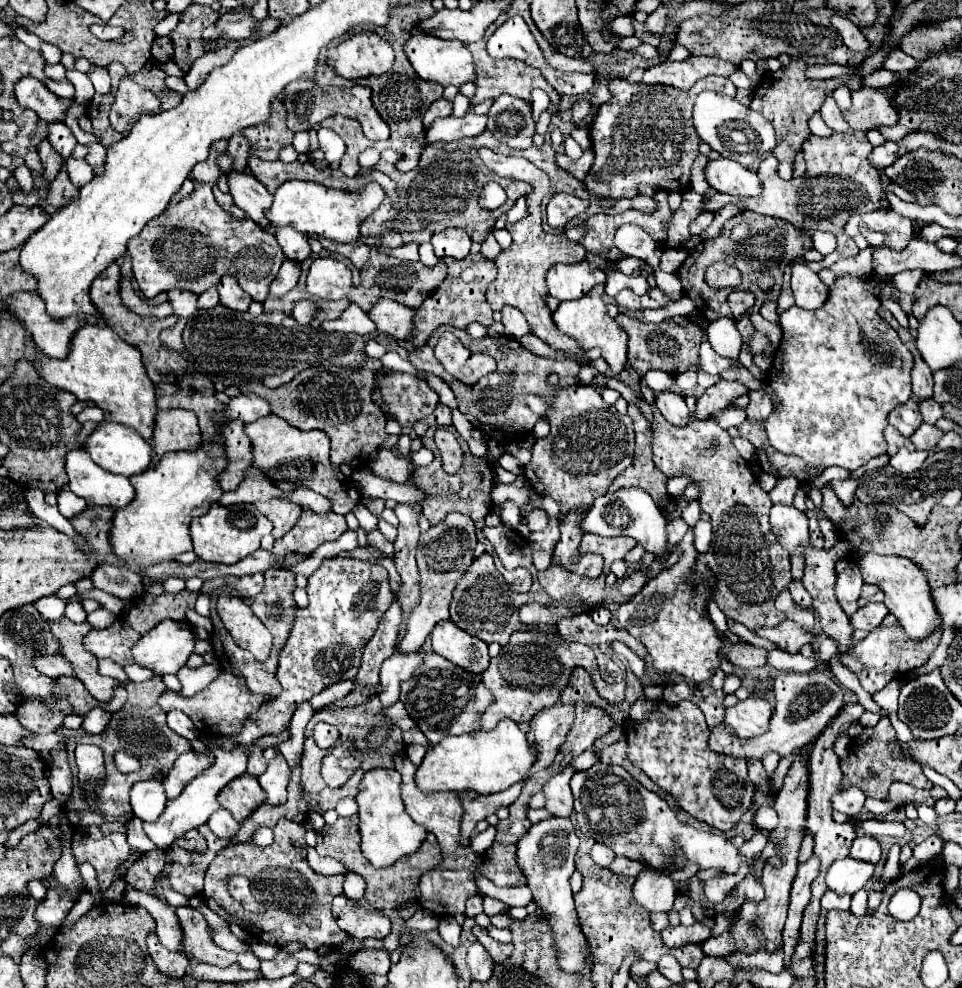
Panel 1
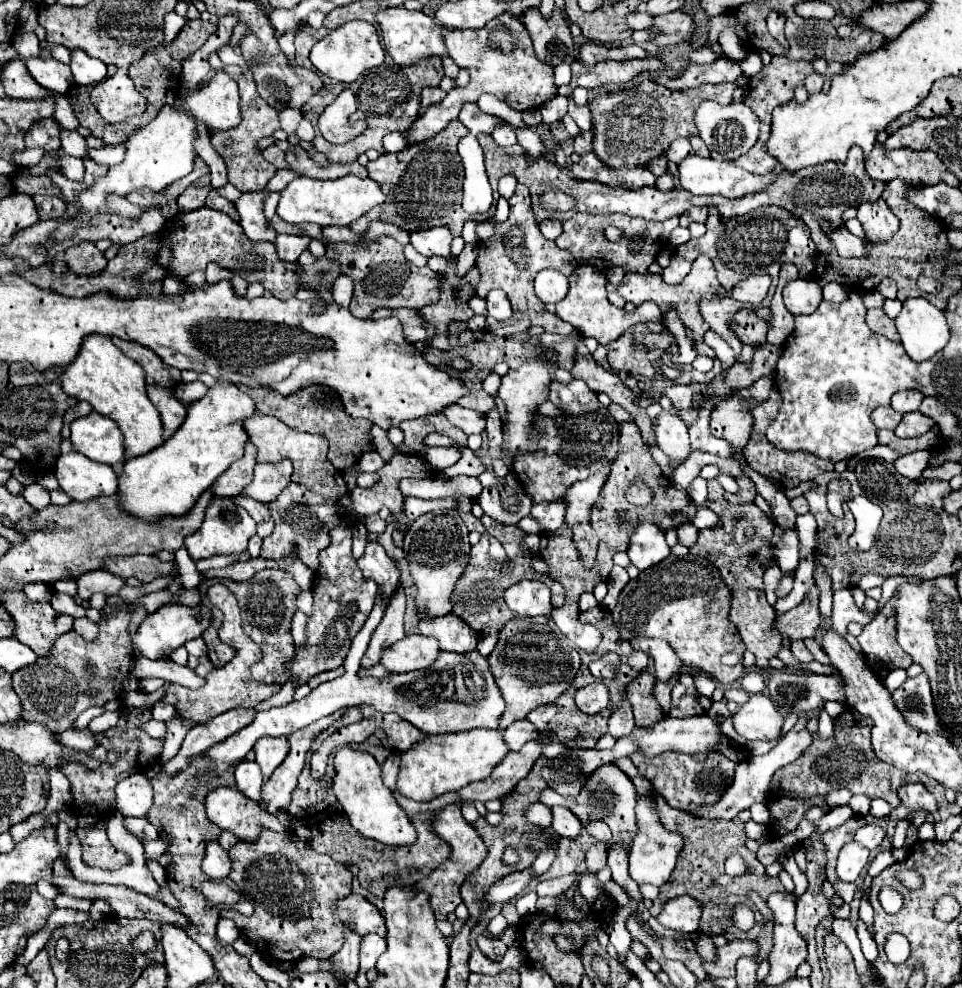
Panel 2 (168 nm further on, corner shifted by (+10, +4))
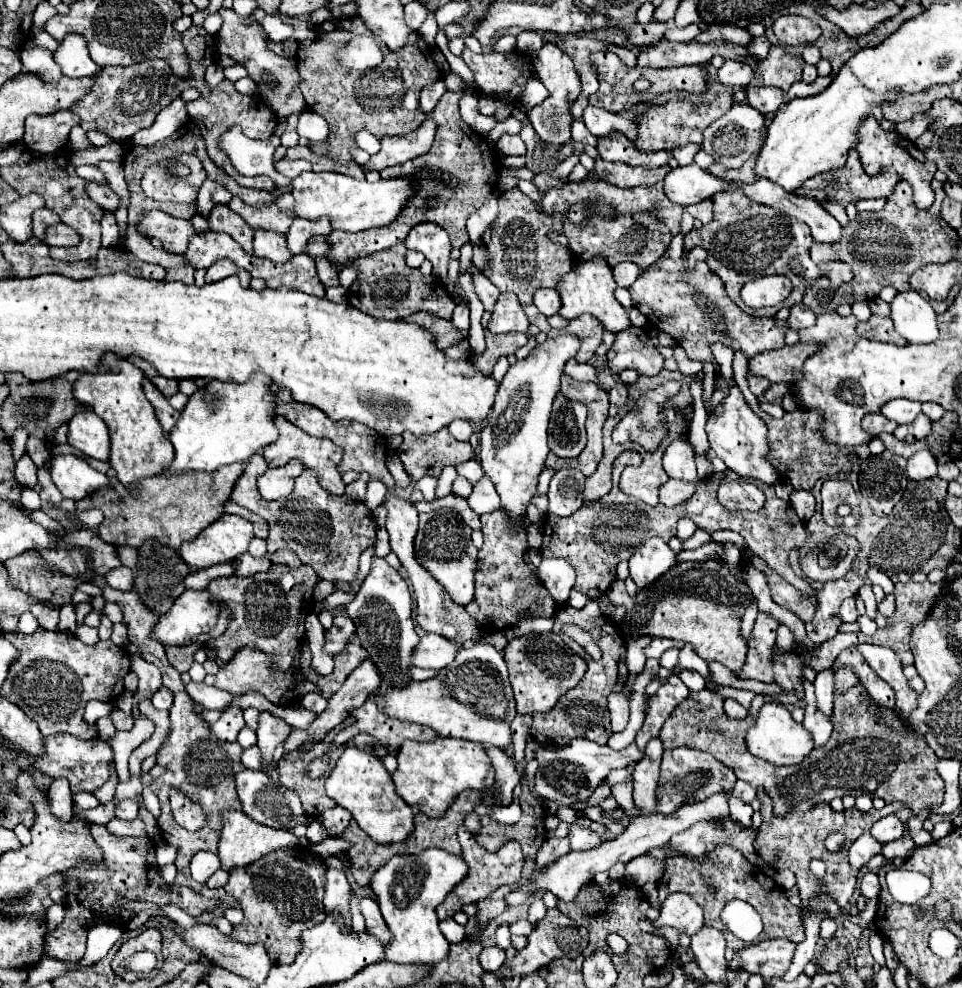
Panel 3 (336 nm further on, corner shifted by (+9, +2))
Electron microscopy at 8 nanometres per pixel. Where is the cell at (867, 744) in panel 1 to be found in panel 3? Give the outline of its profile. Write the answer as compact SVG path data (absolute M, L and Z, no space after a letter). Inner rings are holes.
M857 684L845 692L835 692L835 706L833 706L833 734L831 738L815 748L809 758L805 758L805 762L801 762L801 766L785 766L785 768L777 768L777 766L769 766L769 762L753 756L747 748L745 742L745 734L747 730L753 726L753 718L747 716L745 720L733 720L725 714L723 710L723 698L715 692L709 692L707 688L701 692L693 692L685 702L681 702L673 714L669 716L669 720L663 724L659 738L663 740L663 748L673 750L673 748L695 748L701 752L709 752L713 754L717 760L721 760L725 766L729 766L739 780L749 782L751 786L759 788L763 786L767 790L767 794L773 800L773 816L781 818L787 816L789 810L809 810L819 802L831 802L833 798L843 798L847 794L851 796L861 796L867 794L871 798L883 798L885 802L903 802L907 804L907 808L911 812L915 812L915 818L909 820L909 834L915 840L917 846L927 846L933 842L931 834L923 830L923 820L927 818L927 810L941 806L943 802L943 780L935 770L935 762L939 760L933 750L927 746L925 738L917 736L913 730L901 730L895 732L889 726L881 724L881 710L877 706L873 706L873 702L869 702L869 698L865 696L865 688L863 684Z

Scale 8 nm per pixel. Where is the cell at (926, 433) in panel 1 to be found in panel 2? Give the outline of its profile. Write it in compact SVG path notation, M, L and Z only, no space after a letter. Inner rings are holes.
M908 412L904 414L902 422L896 426L896 436L898 438L914 438L914 436L922 436L928 430L934 428L934 422L926 416L922 416L920 412Z

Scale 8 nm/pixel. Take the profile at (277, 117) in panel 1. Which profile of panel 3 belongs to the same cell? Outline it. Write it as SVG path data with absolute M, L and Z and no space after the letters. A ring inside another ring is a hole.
M223 80L219 86L211 88L209 98L199 98L199 100L189 102L189 104L187 104L187 112L189 112L189 116L191 116L193 120L199 120L201 130L203 130L203 138L205 138L205 144L207 144L207 154L209 154L209 158L213 160L213 164L215 164L217 168L225 170L233 180L237 180L239 186L255 188L255 190L267 190L267 192L271 192L271 190L275 188L275 182L273 182L269 176L253 176L253 178L241 176L241 174L233 168L233 164L229 162L229 158L217 148L219 136L221 136L225 130L229 130L233 124L239 124L249 138L259 138L259 140L263 140L263 138L269 138L269 136L273 134L273 130L275 130L275 126L277 126L277 118L275 118L275 114L265 106L265 102L261 102L261 98L239 94L231 82Z

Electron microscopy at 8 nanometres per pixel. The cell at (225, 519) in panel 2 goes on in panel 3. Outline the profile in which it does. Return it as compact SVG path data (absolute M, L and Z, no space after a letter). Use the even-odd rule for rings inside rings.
M223 514L221 520L207 526L195 540L185 542L181 556L193 568L209 568L245 554L251 538L253 524L249 520Z

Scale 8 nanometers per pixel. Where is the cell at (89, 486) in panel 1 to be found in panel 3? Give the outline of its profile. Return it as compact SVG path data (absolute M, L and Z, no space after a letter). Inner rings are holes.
M59 454L51 458L49 466L51 478L55 486L61 490L63 498L81 500L89 494L97 492L101 486L109 482L107 474L93 470L81 456L75 454Z

